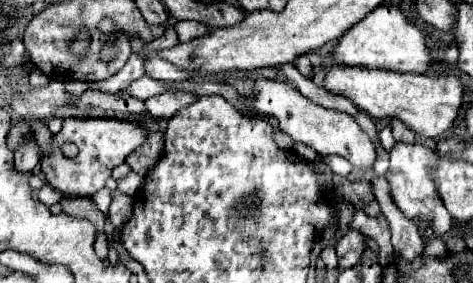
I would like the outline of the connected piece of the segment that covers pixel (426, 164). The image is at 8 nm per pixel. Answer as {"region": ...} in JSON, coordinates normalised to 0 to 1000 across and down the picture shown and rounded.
{"region":[[[839,502],[822,530],[818,643],[822,643],[822,664],[827,664],[831,721],[848,742],[848,756],[856,770],[890,770],[890,799],[899,799],[899,770],[911,770],[920,827],[941,827],[953,806],[958,777],[953,777],[949,749],[941,742],[932,700],[924,693],[924,671],[920,671],[920,650],[915,650],[915,629],[911,629],[915,558],[920,558],[920,544],[890,509],[848,509],[848,502]]]}

